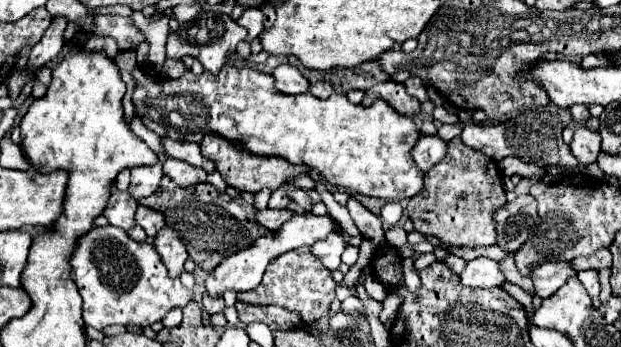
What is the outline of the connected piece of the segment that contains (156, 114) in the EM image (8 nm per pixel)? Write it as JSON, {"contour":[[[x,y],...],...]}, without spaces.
{"contour":[[[225,65],[219,75],[213,75],[209,71],[195,75],[187,71],[181,79],[153,77],[141,67],[135,67],[131,75],[137,83],[133,89],[135,111],[141,117],[143,125],[155,131],[159,137],[199,143],[205,133],[217,133],[219,137],[249,151],[251,155],[279,155],[293,165],[299,165],[301,161],[317,169],[333,187],[345,189],[349,193],[383,197],[387,201],[411,199],[423,187],[423,171],[417,169],[411,157],[411,149],[419,139],[417,127],[411,117],[399,115],[387,101],[375,101],[371,107],[363,107],[353,105],[345,95],[331,95],[329,99],[319,99],[311,93],[285,95],[277,91],[273,75],[235,65]]]}

